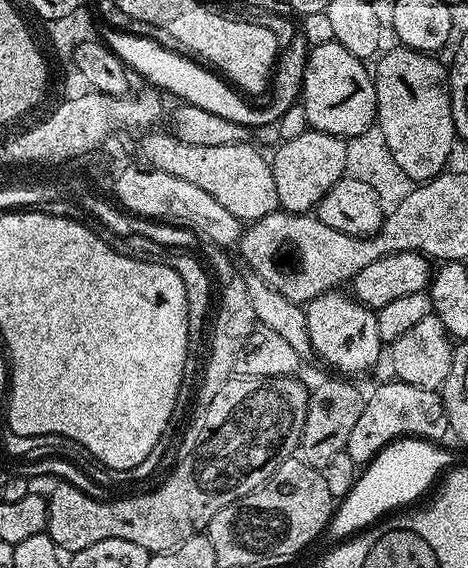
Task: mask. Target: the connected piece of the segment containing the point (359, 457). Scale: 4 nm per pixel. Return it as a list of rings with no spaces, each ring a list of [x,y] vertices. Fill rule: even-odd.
[[[388,379],[385,385],[367,394],[362,415],[354,431],[350,431],[347,452],[357,467],[367,466],[387,445],[400,438],[425,438],[440,443],[449,432],[444,398],[435,389],[414,387],[405,381]]]

